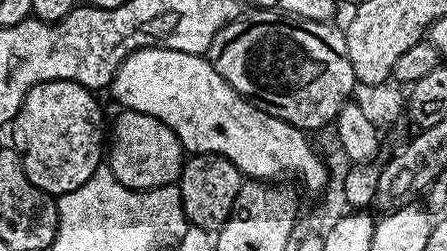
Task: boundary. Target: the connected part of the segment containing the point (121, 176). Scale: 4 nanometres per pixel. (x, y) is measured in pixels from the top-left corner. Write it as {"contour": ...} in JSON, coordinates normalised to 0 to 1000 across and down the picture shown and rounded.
{"contour":[[[280,430],[255,482],[242,570],[239,661],[277,749],[295,761],[336,761],[387,741],[403,705],[412,598],[403,554],[367,490],[331,454]]]}

